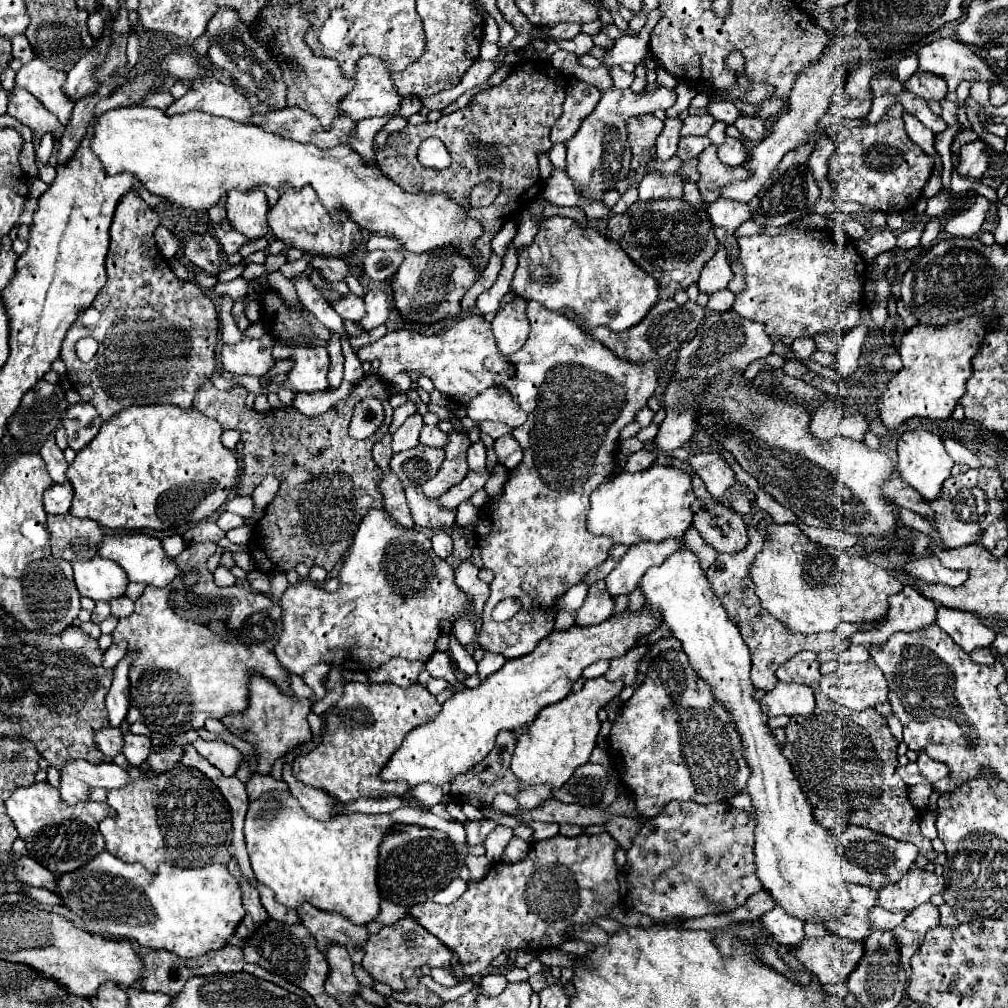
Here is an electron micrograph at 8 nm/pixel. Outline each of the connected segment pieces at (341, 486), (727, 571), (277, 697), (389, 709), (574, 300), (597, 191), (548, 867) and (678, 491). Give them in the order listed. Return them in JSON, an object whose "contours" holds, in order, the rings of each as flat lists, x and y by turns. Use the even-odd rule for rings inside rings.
{"contours":[[[365,375,353,385,347,399,337,401,327,413,317,417,307,417,295,407,257,413,255,409,245,407,243,395,219,391,211,381,205,381,199,387,193,407,205,417,219,421,223,429,241,433,235,447,243,461,243,471,235,489,237,495,251,495,267,475,275,475,281,483,275,499,265,507,265,515,255,523,247,543,255,567,263,573,287,573,295,569,295,565,305,563,307,567,319,565,325,571,333,571,347,555,365,513,383,507,383,495,379,491,383,473,373,461,371,449,387,433,393,415,385,379],[365,397,379,397,383,401,385,421,371,439,355,441,349,437,347,427,355,403]],[[755,527,749,529,749,543,741,553,735,555,719,555,717,563,713,567,707,569,707,579,713,587,713,593,717,595,717,599,721,601,726,609,729,618,741,631,741,637,745,639,749,651,751,651,751,681,757,689,769,691,773,689,773,685,777,685,777,667,783,665,785,661,789,661,795,653,799,651,813,651,813,653,821,653,821,651,835,651,841,653,845,651,847,639,835,635,835,633,819,633,819,635,789,635,789,631,785,629,785,625,781,625,781,621,777,621,769,611,765,611,761,607,759,597,755,595,755,585,749,579,749,567,751,561,755,559,757,551,761,551,763,547,763,533]],[[251,677,249,683,251,695,249,695,249,709,237,715,227,715,221,719,221,723,237,733,241,739,253,745,253,751,249,755,243,755,243,759,257,759,257,765,253,767,253,773,269,775,273,761,287,755,289,751,301,747,303,743,311,741,311,727,307,723,307,713,311,711,309,699,295,699,285,697,271,681,263,677]],[[347,683,343,689,341,699,329,709,323,717,323,737,321,743,309,751,305,757,297,757,293,761,293,775,303,781,305,785,325,789,333,799,341,803,351,803,359,797,381,797,383,793,401,795,409,789,405,781,389,782,381,781,379,771,387,765,391,755,401,747,403,737,415,729,417,725,423,725,431,721,441,711,441,705,437,703,435,695,431,695,421,683,413,683,411,687,399,687,393,683]],[[545,217,539,223,539,233,533,243,529,247,521,247,517,257,519,267,513,277,515,295,525,301,539,301,547,309,559,313,563,313,565,307,571,307,577,315,587,319,591,327,605,325,611,331,631,329,657,303,657,281,637,267,617,241,609,241,593,227,579,227,567,217],[539,265,545,265,555,281,549,281,549,285,531,283,529,275],[609,309,617,309,617,315,611,317]],[[657,87,653,93,633,93,631,89,607,89,601,91,601,101,581,121,579,131,567,141,567,173,575,189,585,199,601,199,601,195,625,179,631,163,631,145,627,139,627,121,637,113,653,113,657,109,669,109,677,99,675,89]],[[607,833,599,835,577,835,565,837,555,835,531,845,527,857,517,863,495,863,487,877,477,883,469,883,467,891,453,905,437,905,433,901,413,905,409,915,413,915,419,925,423,925,431,935,435,935,443,945,459,955,465,975,477,975,487,969,487,965,505,949,549,949,565,943,565,931,577,923,593,923,597,917,605,917,611,907,619,901,617,865,615,851,619,843]],[[653,463,649,469,639,471,639,473,625,473,623,471,611,483,601,485,591,495,591,509,587,515,587,527,595,535,611,537,615,545,635,545,641,541,663,541,667,537,681,539,693,521,693,513,691,513,693,501,695,501,695,493,691,489,691,475,685,469]]]}

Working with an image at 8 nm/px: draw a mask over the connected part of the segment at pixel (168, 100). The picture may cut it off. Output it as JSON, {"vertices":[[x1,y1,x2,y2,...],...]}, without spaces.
{"vertices":[[161,91,161,93,153,93,153,95,149,95,149,97,145,97,143,99,143,103,141,105,151,105,151,107,161,107,161,111,165,111,171,103,173,103,175,99,171,97,171,93,169,91]]}

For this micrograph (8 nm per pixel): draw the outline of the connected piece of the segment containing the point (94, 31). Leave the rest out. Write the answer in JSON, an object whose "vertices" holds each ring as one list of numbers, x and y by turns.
{"vertices":[[101,9,99,13,91,15,91,19,89,19,89,33,93,35,93,39,97,39,97,37,101,37,101,33,105,33,105,25,107,25,105,17,109,17,109,9]]}

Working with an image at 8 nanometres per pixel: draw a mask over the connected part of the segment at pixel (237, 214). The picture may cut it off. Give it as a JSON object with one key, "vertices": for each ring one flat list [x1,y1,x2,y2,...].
{"vertices":[[261,189,249,193,231,191,227,197,227,219,233,229,243,233,247,239,259,239,269,233,267,211,267,195]]}

